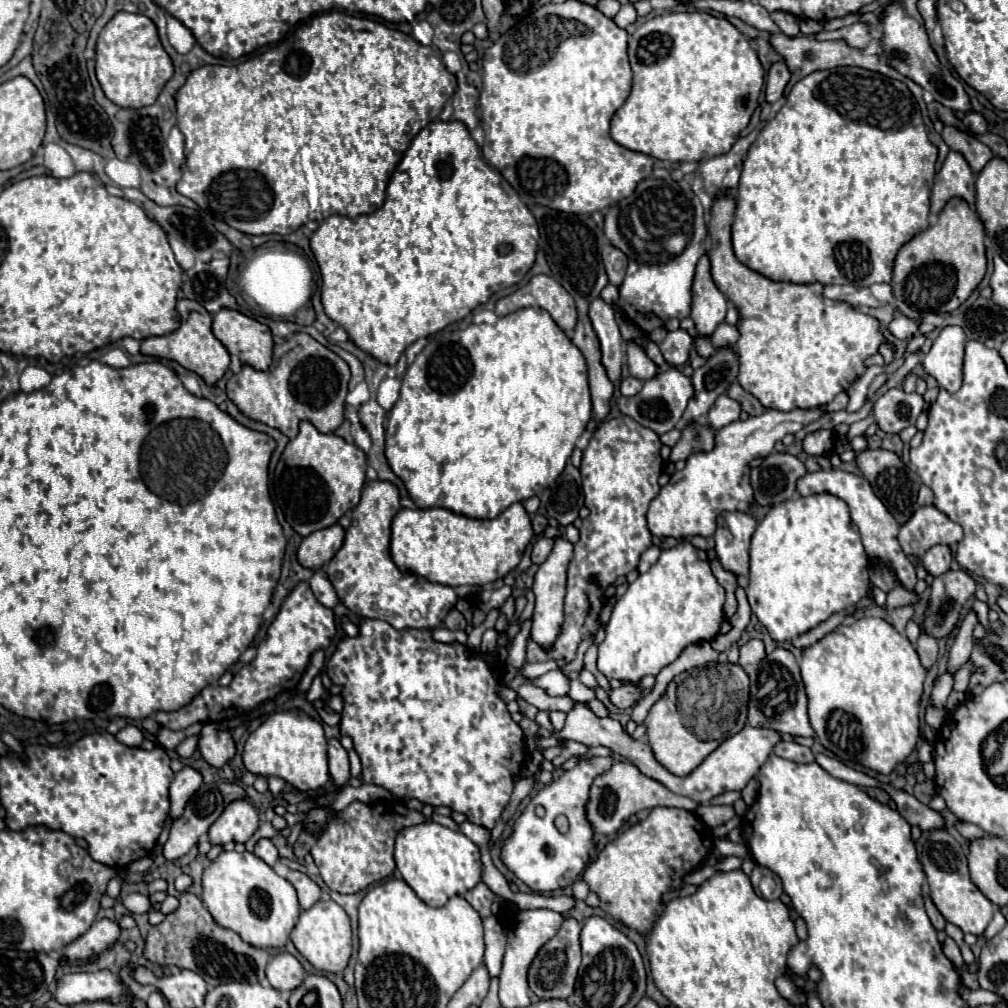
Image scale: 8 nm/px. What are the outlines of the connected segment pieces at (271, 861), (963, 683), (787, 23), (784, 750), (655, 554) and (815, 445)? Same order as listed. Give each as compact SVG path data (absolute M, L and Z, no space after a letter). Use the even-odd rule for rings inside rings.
M259 839L257 841L257 845L255 845L255 855L257 857L261 857L267 865L275 865L277 863L277 859L279 859L279 853L277 853L277 849L275 849L275 845L271 843L271 839Z
M965 663L957 673L955 673L955 677L953 677L953 681L955 681L955 685L953 685L953 689L955 691L965 691L967 689L967 683L969 683L969 675L971 675L971 663Z
M773 11L773 13L771 13L771 19L779 25L779 29L781 29L785 35L789 35L789 37L799 35L799 21L797 21L795 15L785 13L785 11Z
M781 741L775 747L775 755L783 757L783 759L789 759L789 761L795 761L795 763L813 763L815 761L813 751L809 747L799 745L799 743L785 743L785 741Z
M651 545L643 555L641 555L641 561L639 561L639 573L647 571L661 555L661 547L659 545Z
M819 429L815 433L807 433L803 439L803 449L809 455L829 455L835 445L835 433L827 429Z

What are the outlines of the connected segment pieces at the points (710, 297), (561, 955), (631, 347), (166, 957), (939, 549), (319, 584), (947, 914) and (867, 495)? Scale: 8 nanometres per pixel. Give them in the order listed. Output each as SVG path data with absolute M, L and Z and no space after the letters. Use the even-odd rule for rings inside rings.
M703 255L697 261L697 271L693 279L693 307L691 307L691 319L695 321L697 333L711 335L719 323L725 319L727 299L725 295L715 287L711 273L709 273L709 259Z
M567 917L561 925L561 929L557 931L557 935L547 941L539 953L535 955L533 963L529 965L529 989L539 997L539 999L567 999L573 993L573 985L575 985L575 977L577 977L577 969L581 963L581 945L579 945L579 933L581 933L581 925L579 921L575 921L573 917Z
M633 341L627 343L627 367L629 367L631 377L637 377L641 381L653 379L657 375L657 365Z
M189 891L181 893L177 911L169 913L163 923L149 929L143 955L157 965L191 969L203 975L211 987L229 981L263 983L265 967L269 963L269 953L265 949L249 945L235 931L217 925L211 913L205 909L203 901Z
M935 545L921 557L921 565L933 577L939 577L939 575L947 573L951 561L953 561L953 553L947 545Z
M317 569L317 571L313 573L313 577L309 579L309 585L311 585L311 591L313 591L313 595L317 597L317 601L323 603L325 607L335 607L335 605L339 603L333 585L331 585L329 579L323 575L323 569Z
M933 831L927 841L923 843L921 851L921 865L927 877L927 883L931 887L931 899L935 907L941 911L941 915L961 927L965 933L973 935L983 935L987 929L991 917L993 917L993 903L973 885L969 879L969 869L967 869L967 857L955 837L951 837L947 831Z
M829 469L829 471L813 471L813 473L805 473L801 479L797 479L797 491L801 495L813 495L813 493L831 493L841 497L847 505L849 505L849 513L853 523L857 525L865 551L869 555L871 561L883 561L889 567L895 567L895 575L901 581L901 585L909 591L913 591L917 579L915 579L915 567L913 563L907 559L907 555L903 553L899 541L897 541L897 533L899 533L899 523L895 523L893 515L887 511L887 507L883 507L883 503L875 497L875 493L871 491L871 485L867 483L865 477L861 475L853 475L847 473L843 469Z

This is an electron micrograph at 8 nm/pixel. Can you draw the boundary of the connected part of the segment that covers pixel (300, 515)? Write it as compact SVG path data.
M301 421L299 423L299 433L293 437L275 469L273 475L273 495L275 503L279 503L281 511L285 513L287 523L301 535L307 537L311 531L319 531L323 527L331 527L333 523L339 521L339 517L359 503L361 487L365 483L365 469L367 469L367 455L353 443L347 443L345 439L337 437L335 433L319 433L313 423Z

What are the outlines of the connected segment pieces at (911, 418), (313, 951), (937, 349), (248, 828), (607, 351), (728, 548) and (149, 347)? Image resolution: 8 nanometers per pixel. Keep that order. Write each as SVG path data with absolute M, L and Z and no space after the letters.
M899 387L883 393L873 407L873 417L885 433L899 433L901 429L915 425L915 419L923 411L923 397L917 393L905 393Z
M319 899L313 907L303 909L299 913L297 925L291 931L291 941L295 943L297 951L317 969L331 971L331 973L343 973L349 957L351 957L351 925L349 917L343 911L341 905L337 905L333 899Z
M945 327L933 341L929 353L923 359L927 375L935 377L939 387L955 393L963 381L963 349L965 333L961 327Z
M247 799L231 801L219 819L209 829L209 839L213 845L221 843L247 843L247 839L257 831L259 815L257 809Z
M597 297L589 307L589 317L597 339L601 343L603 365L613 383L621 381L621 365L623 365L623 337L619 333L619 325L615 321L615 309L607 305L601 297Z
M725 511L717 519L715 551L725 571L733 575L749 575L749 541L757 521L741 511Z
M191 311L189 319L183 321L177 331L161 335L161 337L143 339L141 341L141 353L143 355L153 355L153 357L173 359L179 365L183 365L185 369L203 377L203 381L207 385L215 385L225 375L225 371L229 369L229 351L211 333L211 315L209 313L199 313L199 311Z

